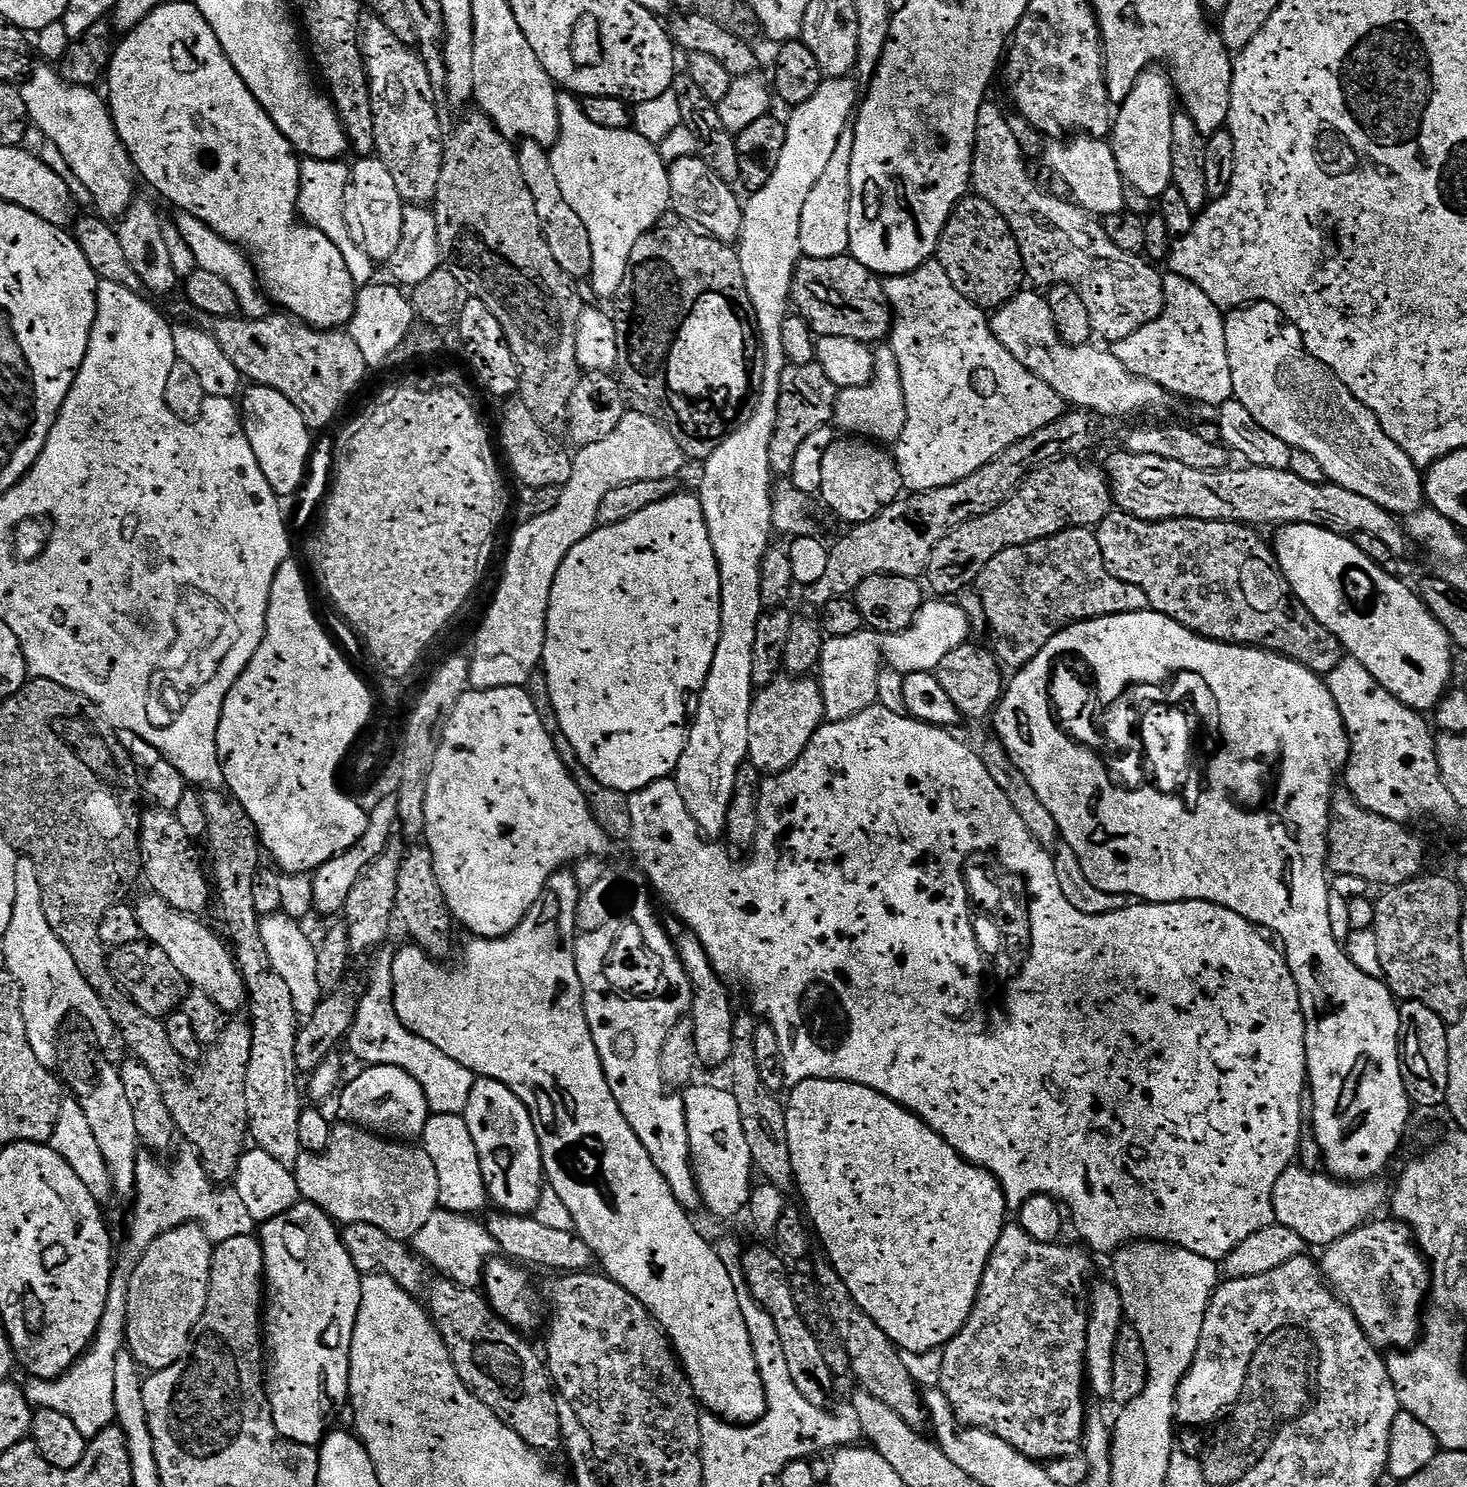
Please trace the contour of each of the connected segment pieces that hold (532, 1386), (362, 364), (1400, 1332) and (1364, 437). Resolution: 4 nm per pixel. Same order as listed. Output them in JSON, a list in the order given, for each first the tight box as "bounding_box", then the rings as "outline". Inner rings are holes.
[{"bounding_box":[340,1222,561,1454],"outline":[[[354,1222],[343,1225],[340,1233],[340,1240],[346,1246],[350,1254],[350,1262],[362,1274],[379,1274],[389,1276],[397,1280],[406,1291],[419,1298],[424,1307],[428,1309],[433,1324],[436,1325],[438,1334],[446,1342],[450,1350],[450,1358],[454,1362],[454,1370],[458,1370],[458,1378],[462,1378],[464,1385],[518,1438],[525,1440],[530,1447],[539,1450],[541,1453],[549,1454],[555,1448],[561,1447],[560,1419],[558,1418],[558,1406],[561,1401],[554,1391],[552,1377],[548,1374],[547,1363],[527,1344],[525,1337],[516,1329],[507,1324],[504,1319],[494,1311],[488,1304],[488,1297],[481,1294],[475,1287],[455,1284],[446,1276],[437,1274],[432,1265],[427,1263],[423,1256],[416,1255],[415,1251],[405,1241],[391,1237],[384,1230],[369,1222]]]},{"bounding_box":[210,314,369,429],"outline":[[[265,314],[261,320],[249,320],[239,315],[213,319],[210,331],[245,381],[278,390],[278,394],[283,394],[290,398],[290,402],[294,402],[294,410],[302,414],[308,429],[324,428],[339,414],[340,407],[355,394],[356,387],[364,380],[364,375],[369,375],[368,363],[366,358],[362,358],[362,350],[358,350],[358,342],[354,342],[354,338],[347,331],[311,328],[295,316],[279,315]]]},{"bounding_box":[1322,1219,1430,1350],"outline":[[[1373,1219],[1323,1249],[1322,1271],[1325,1281],[1358,1318],[1368,1341],[1381,1350],[1407,1350],[1422,1335],[1430,1265],[1402,1221],[1380,1219]]]},{"bounding_box":[1226,300,1425,518],"outline":[[[1265,300],[1229,311],[1226,316],[1226,342],[1234,390],[1232,395],[1258,422],[1258,426],[1266,426],[1270,434],[1278,434],[1282,442],[1289,444],[1293,450],[1305,452],[1315,458],[1326,470],[1328,480],[1342,486],[1346,490],[1354,490],[1362,494],[1362,498],[1370,498],[1370,502],[1378,502],[1390,513],[1400,518],[1407,518],[1413,512],[1425,507],[1424,476],[1416,463],[1388,437],[1382,430],[1380,419],[1370,411],[1318,358],[1308,352],[1306,337],[1301,325],[1286,322],[1285,313],[1278,306]]]}]

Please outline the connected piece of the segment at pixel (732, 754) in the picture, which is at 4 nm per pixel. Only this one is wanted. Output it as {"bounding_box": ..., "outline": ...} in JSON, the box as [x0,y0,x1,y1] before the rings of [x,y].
{"bounding_box":[674,76,858,838],"outline":[[[834,76],[825,78],[825,80],[818,86],[818,91],[815,92],[810,99],[795,105],[795,107],[791,109],[792,117],[787,117],[786,120],[788,126],[788,129],[786,130],[786,146],[782,146],[782,158],[778,158],[778,167],[775,168],[774,175],[770,178],[770,182],[766,182],[766,186],[762,186],[756,192],[751,193],[751,195],[747,197],[749,200],[746,200],[746,203],[743,205],[744,221],[742,222],[742,230],[740,231],[738,251],[740,254],[740,261],[742,262],[742,274],[746,278],[746,290],[750,294],[750,302],[752,303],[752,311],[756,321],[756,331],[760,338],[760,351],[764,358],[764,377],[762,378],[760,397],[754,406],[754,414],[750,414],[750,418],[738,431],[727,436],[718,446],[718,450],[714,450],[714,454],[710,454],[707,460],[703,461],[702,464],[702,468],[704,468],[704,477],[700,480],[698,495],[700,497],[700,505],[704,511],[704,521],[706,522],[708,533],[710,534],[710,542],[714,546],[718,570],[720,571],[720,633],[718,634],[718,650],[714,650],[714,662],[710,662],[710,674],[706,678],[703,688],[701,688],[698,693],[698,699],[700,699],[700,701],[698,701],[697,704],[695,701],[694,704],[694,715],[690,720],[686,750],[682,750],[682,758],[678,762],[678,766],[674,773],[674,782],[682,794],[682,802],[686,802],[686,810],[690,810],[694,822],[700,827],[701,832],[709,838],[719,837],[721,833],[725,831],[727,826],[727,811],[730,810],[731,796],[734,794],[734,780],[737,777],[739,767],[742,766],[748,758],[748,731],[750,730],[750,710],[752,709],[752,698],[754,695],[754,685],[752,682],[752,671],[754,670],[754,638],[755,630],[758,627],[758,620],[766,611],[764,603],[762,602],[762,590],[760,589],[760,580],[762,579],[760,567],[762,566],[762,558],[768,553],[769,547],[773,543],[772,536],[774,537],[774,529],[772,527],[772,494],[774,491],[774,483],[772,484],[772,480],[774,481],[774,473],[770,466],[770,442],[772,441],[772,435],[776,429],[776,419],[778,418],[780,379],[782,378],[785,368],[789,365],[788,359],[786,358],[786,350],[782,346],[782,322],[790,315],[792,276],[796,272],[796,265],[799,264],[802,259],[800,250],[802,205],[805,204],[806,198],[810,195],[810,190],[814,190],[814,182],[818,182],[818,178],[822,175],[822,170],[826,170],[826,165],[830,163],[830,157],[834,155],[834,146],[838,146],[838,138],[842,138],[842,130],[846,130],[850,127],[850,121],[857,111],[858,92],[856,96],[855,83],[857,84],[857,81],[853,79],[852,76]]]}

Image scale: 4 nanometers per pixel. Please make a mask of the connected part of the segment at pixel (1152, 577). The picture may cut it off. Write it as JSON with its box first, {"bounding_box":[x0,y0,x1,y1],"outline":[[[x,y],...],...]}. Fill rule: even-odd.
{"bounding_box":[1094,510,1346,674],"outline":[[[1113,510],[1101,524],[1095,525],[1094,531],[1098,538],[1098,546],[1102,546],[1102,558],[1114,574],[1122,582],[1130,582],[1138,586],[1148,599],[1148,607],[1153,612],[1160,612],[1163,616],[1168,616],[1174,622],[1186,626],[1197,636],[1205,636],[1207,640],[1218,640],[1222,644],[1243,644],[1250,648],[1265,648],[1268,652],[1276,652],[1279,656],[1285,656],[1291,660],[1297,660],[1302,666],[1306,666],[1310,671],[1317,674],[1327,674],[1338,666],[1341,660],[1345,659],[1346,653],[1340,639],[1337,638],[1310,610],[1306,610],[1303,602],[1294,594],[1290,582],[1285,578],[1283,572],[1274,563],[1274,548],[1259,536],[1255,527],[1246,524],[1236,524],[1233,520],[1195,520],[1194,518],[1178,518],[1177,520],[1143,520],[1137,516],[1130,516],[1127,512]]]}

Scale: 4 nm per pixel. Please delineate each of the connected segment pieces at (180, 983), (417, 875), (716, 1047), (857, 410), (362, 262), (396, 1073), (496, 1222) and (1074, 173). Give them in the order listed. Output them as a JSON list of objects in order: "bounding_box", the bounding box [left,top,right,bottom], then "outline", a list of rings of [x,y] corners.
[{"bounding_box":[108,938,186,1018],"outline":[[[141,938],[130,946],[111,949],[108,969],[114,974],[120,989],[131,1000],[138,1002],[138,1006],[142,1006],[146,1014],[154,1018],[166,1018],[183,1005],[186,981],[182,978],[182,974],[178,974],[178,970],[174,970],[174,962],[166,958],[166,950],[162,950],[156,944],[150,944]]]},{"bounding_box":[395,842,454,957],"outline":[[[416,842],[407,849],[401,869],[398,871],[398,888],[395,915],[404,923],[404,928],[408,931],[408,936],[413,945],[424,949],[425,952],[433,957],[443,957],[443,952],[448,952],[452,948],[452,928],[454,929],[454,921],[452,912],[446,906],[444,895],[442,894],[442,886],[438,886],[438,874],[434,874],[434,862],[432,855],[428,849],[427,843]]]},{"bounding_box":[666,922,736,1068],"outline":[[[673,922],[667,925],[666,931],[676,945],[676,953],[686,970],[688,980],[692,984],[692,1003],[690,1005],[690,1019],[694,1022],[694,1046],[698,1046],[700,1064],[716,1068],[727,1065],[734,1038],[734,1022],[736,1016],[732,1012],[732,1000],[728,997],[729,985],[717,976],[712,969],[710,958],[698,942],[693,932],[688,931],[683,924]]]},{"bounding_box":[834,346,908,446],"outline":[[[890,346],[877,347],[875,354],[872,381],[866,386],[843,389],[837,395],[834,424],[841,433],[863,438],[880,446],[892,446],[902,438],[902,430],[906,430],[908,421],[902,374],[898,370],[898,358]]]},{"bounding_box":[297,159,376,288],"outline":[[[303,159],[300,165],[300,188],[297,211],[311,226],[316,227],[342,251],[350,276],[358,288],[364,287],[374,279],[376,262],[370,258],[362,246],[358,246],[345,226],[345,191],[351,180],[351,169],[343,161]]]},{"bounding_box":[339,1064,430,1142],"outline":[[[378,1064],[363,1069],[339,1089],[340,1112],[345,1121],[368,1129],[377,1136],[397,1142],[416,1142],[426,1130],[430,1109],[422,1086],[406,1070],[393,1064]]]},{"bounding_box":[486,1210,593,1274],"outline":[[[492,1210],[488,1220],[486,1219],[486,1227],[495,1240],[497,1249],[507,1259],[521,1266],[531,1266],[533,1269],[549,1268],[552,1274],[587,1272],[593,1267],[592,1251],[590,1246],[586,1246],[582,1237],[566,1230],[554,1230],[551,1226],[542,1226],[542,1222],[538,1222],[535,1215],[516,1216],[513,1212]]]},{"bounding_box":[1056,134,1126,218],"outline":[[[1083,134],[1075,138],[1077,140],[1072,140],[1069,144],[1060,144],[1056,148],[1056,172],[1060,175],[1061,182],[1072,191],[1071,199],[1097,218],[1125,211],[1126,181],[1120,173],[1118,158],[1114,158],[1111,143],[1104,138]]]}]

